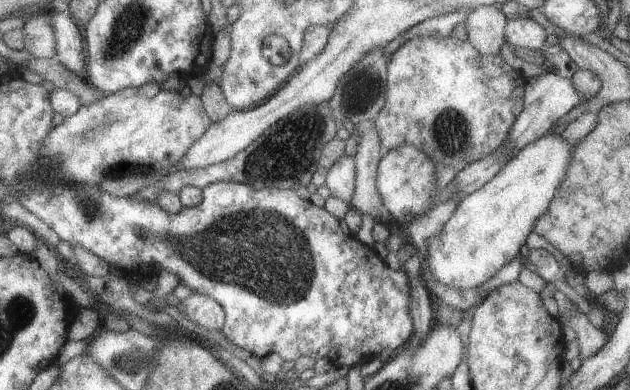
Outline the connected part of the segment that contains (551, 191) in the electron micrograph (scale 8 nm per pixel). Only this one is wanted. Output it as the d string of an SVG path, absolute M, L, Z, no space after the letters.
M553 132L538 137L526 144L515 156L512 156L481 188L468 194L456 204L452 215L433 239L423 242L419 255L425 254L432 278L438 283L458 289L476 289L489 280L504 264L519 257L519 248L525 244L527 234L532 231L534 222L547 212L550 202L559 190L566 175L566 168L572 155L571 144Z

